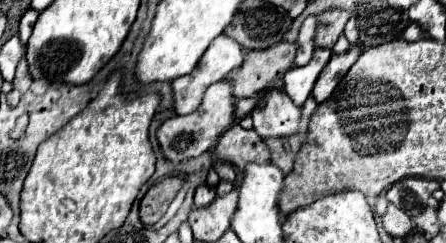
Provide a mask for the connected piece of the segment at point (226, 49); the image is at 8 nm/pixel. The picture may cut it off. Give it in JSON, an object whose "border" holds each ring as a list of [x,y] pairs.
{"border":[[[217,37],[201,57],[197,69],[193,73],[179,77],[173,81],[175,91],[175,111],[179,115],[189,115],[197,105],[201,105],[201,97],[205,89],[221,79],[225,79],[231,71],[241,67],[245,51],[231,37]]]}

